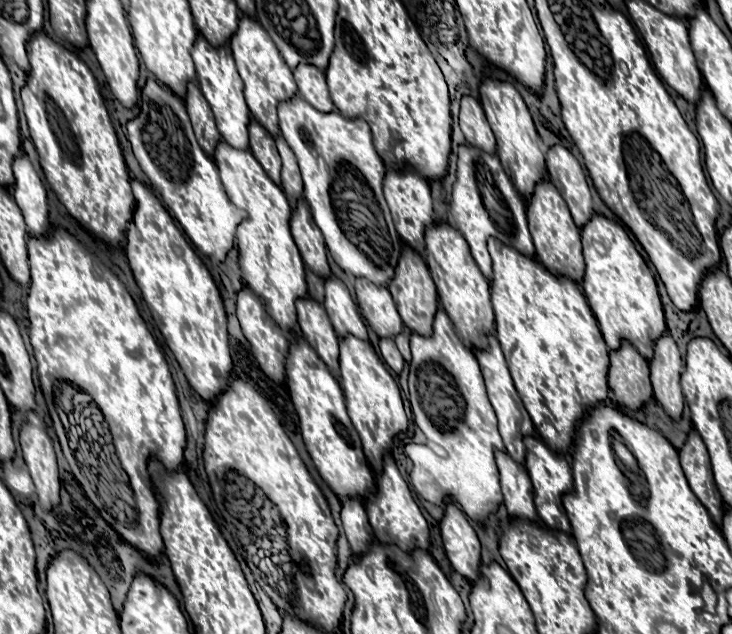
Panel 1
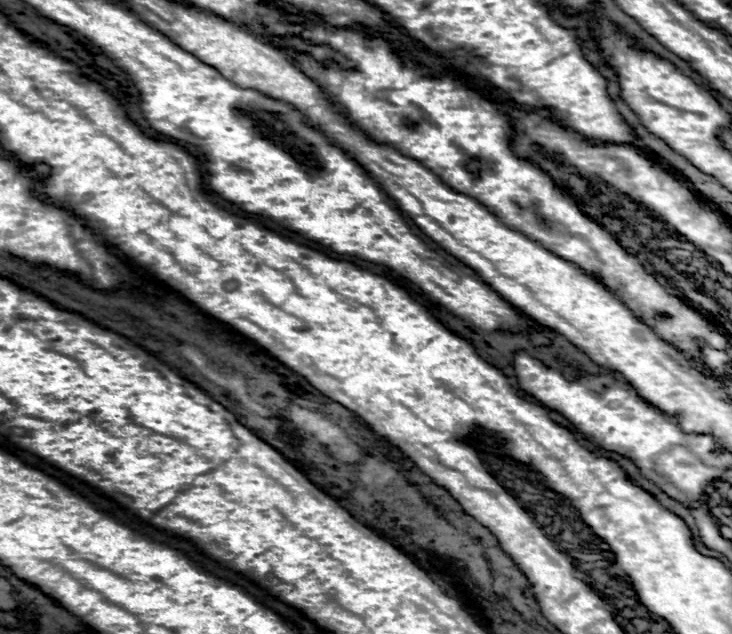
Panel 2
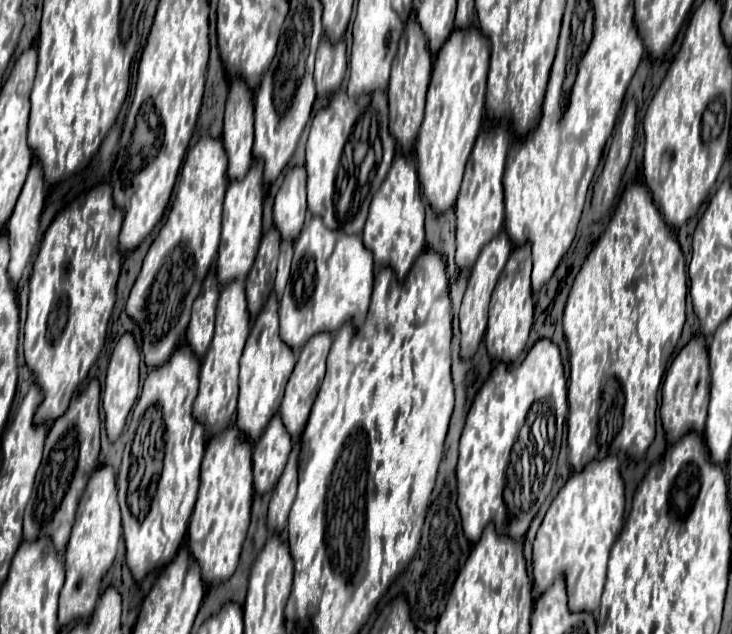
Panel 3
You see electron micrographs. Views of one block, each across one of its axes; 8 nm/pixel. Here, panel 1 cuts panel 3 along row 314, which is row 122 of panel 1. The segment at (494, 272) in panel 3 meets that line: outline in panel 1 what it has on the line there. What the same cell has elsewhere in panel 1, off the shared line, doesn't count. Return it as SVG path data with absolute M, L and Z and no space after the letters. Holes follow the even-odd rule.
M464 96L460 104L460 128L474 148L482 148L484 152L496 152L494 134L486 122L484 110L478 100L472 96Z

